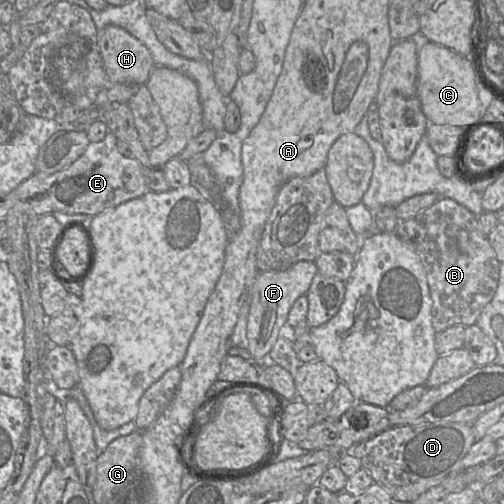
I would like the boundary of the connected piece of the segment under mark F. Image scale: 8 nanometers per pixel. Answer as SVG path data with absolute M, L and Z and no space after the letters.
M299 261L284 270L259 272L252 287L249 309L246 348L257 360L266 360L267 354L281 335L294 302L306 295L314 276L318 273L315 261Z

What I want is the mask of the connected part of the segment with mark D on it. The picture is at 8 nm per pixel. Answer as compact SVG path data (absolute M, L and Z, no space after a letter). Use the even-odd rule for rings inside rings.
M434 422L390 427L348 450L361 461L374 483L382 486L396 503L415 501L422 493L462 470L462 461L476 442L472 425Z

